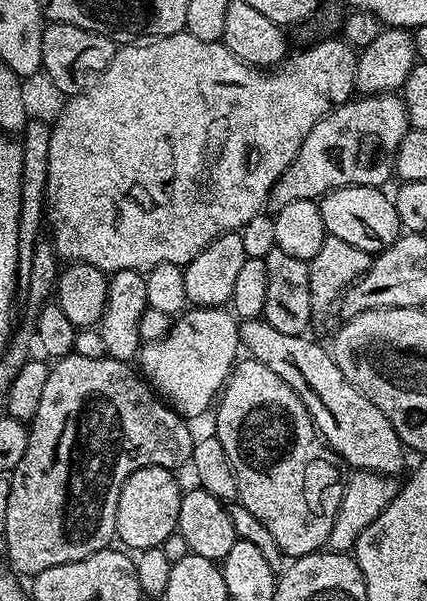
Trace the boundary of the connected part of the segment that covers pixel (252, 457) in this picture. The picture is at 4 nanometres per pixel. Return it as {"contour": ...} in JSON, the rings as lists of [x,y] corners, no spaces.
{"contour":[[[241,359],[233,366],[232,373],[229,374],[229,378],[223,386],[223,392],[215,405],[216,411],[217,429],[215,429],[215,436],[219,439],[219,443],[223,443],[223,451],[227,451],[227,459],[231,459],[231,467],[237,476],[237,497],[240,504],[245,505],[247,511],[251,511],[251,515],[256,515],[267,527],[267,531],[271,531],[271,535],[275,535],[275,541],[279,543],[281,552],[286,558],[296,559],[305,557],[309,553],[324,550],[331,535],[331,527],[335,523],[335,515],[341,510],[341,500],[345,494],[347,477],[344,472],[341,474],[341,469],[343,470],[341,458],[326,443],[324,437],[317,432],[317,424],[313,422],[313,416],[307,411],[304,399],[287,382],[279,379],[279,375],[275,375],[275,371],[271,371],[271,367],[252,359]]]}

